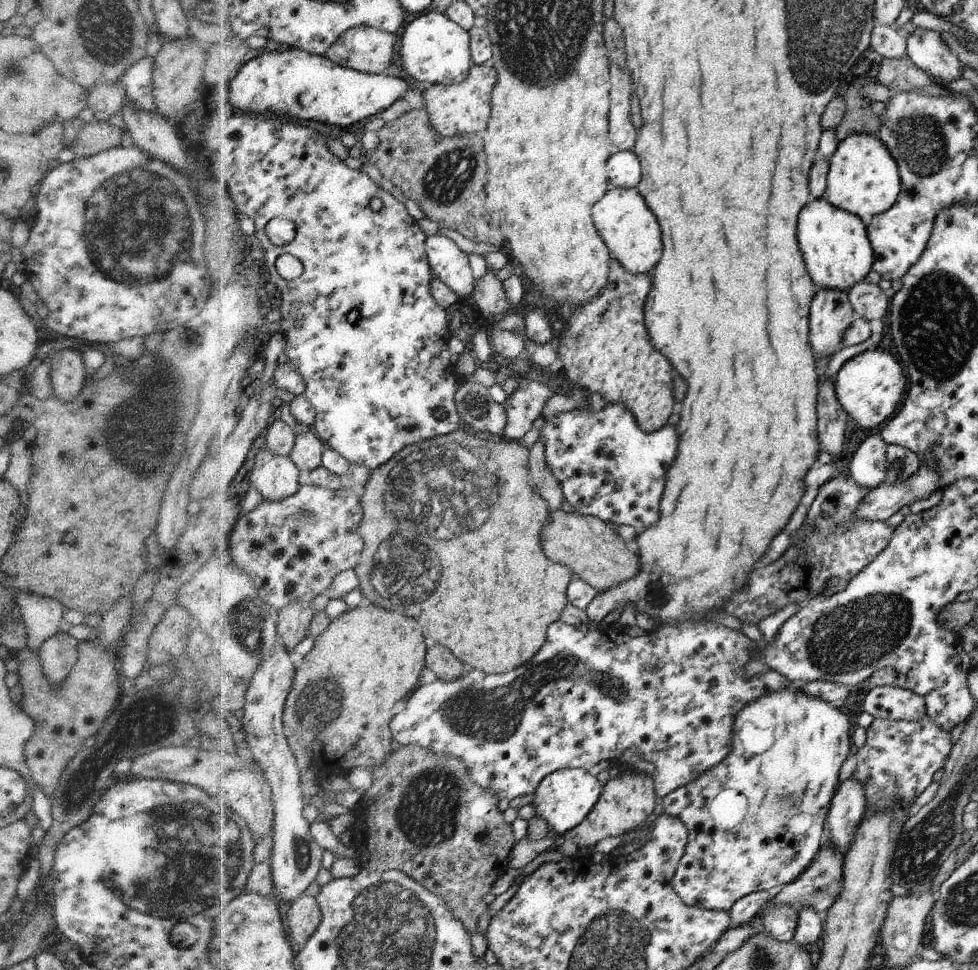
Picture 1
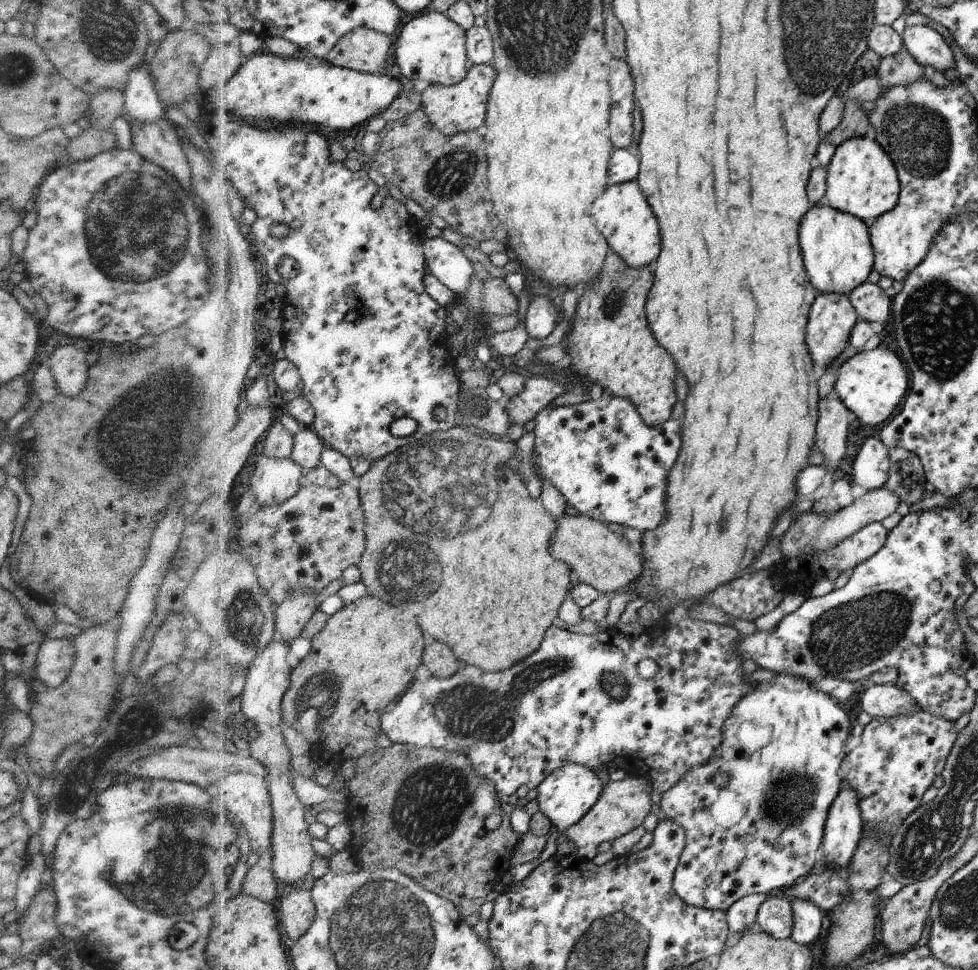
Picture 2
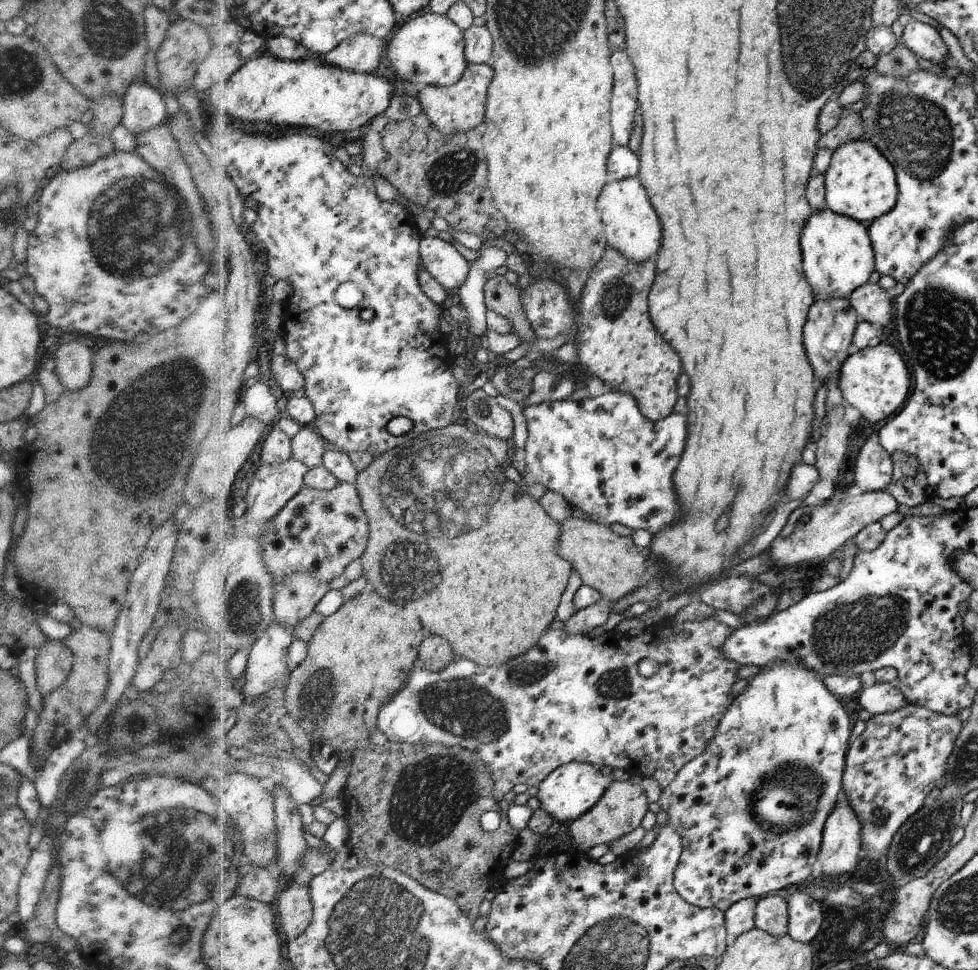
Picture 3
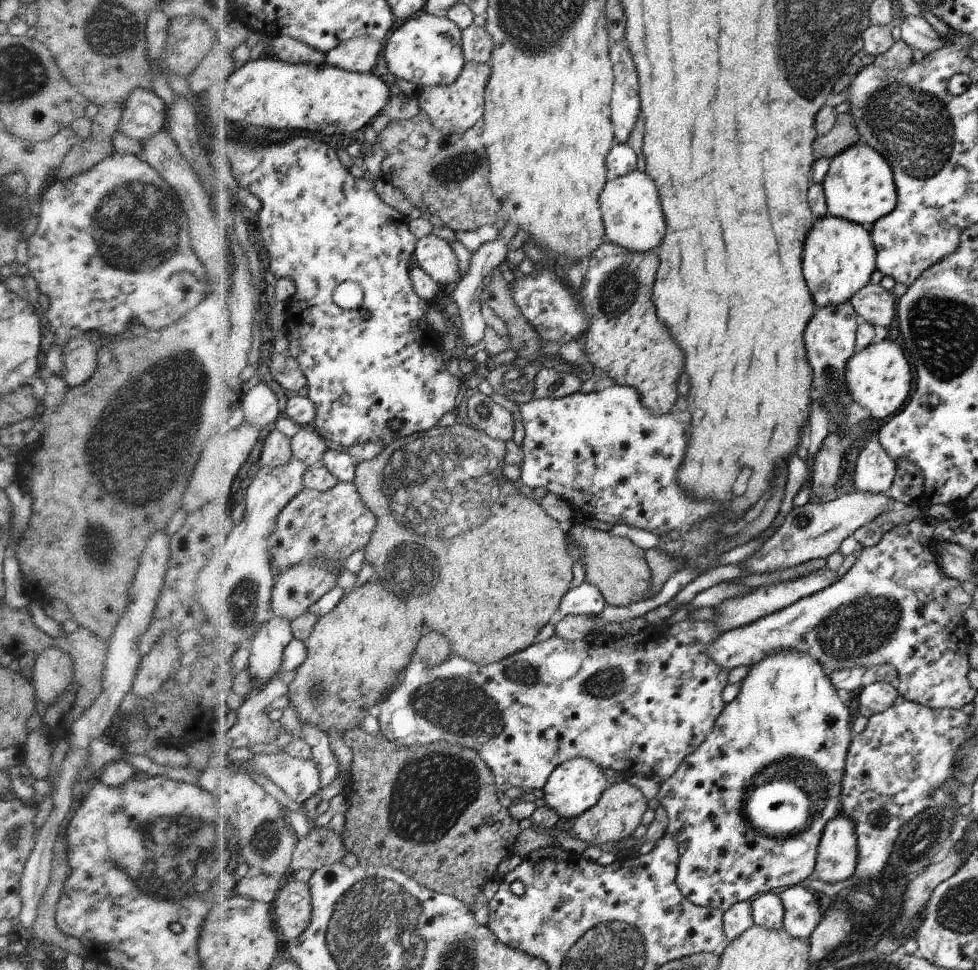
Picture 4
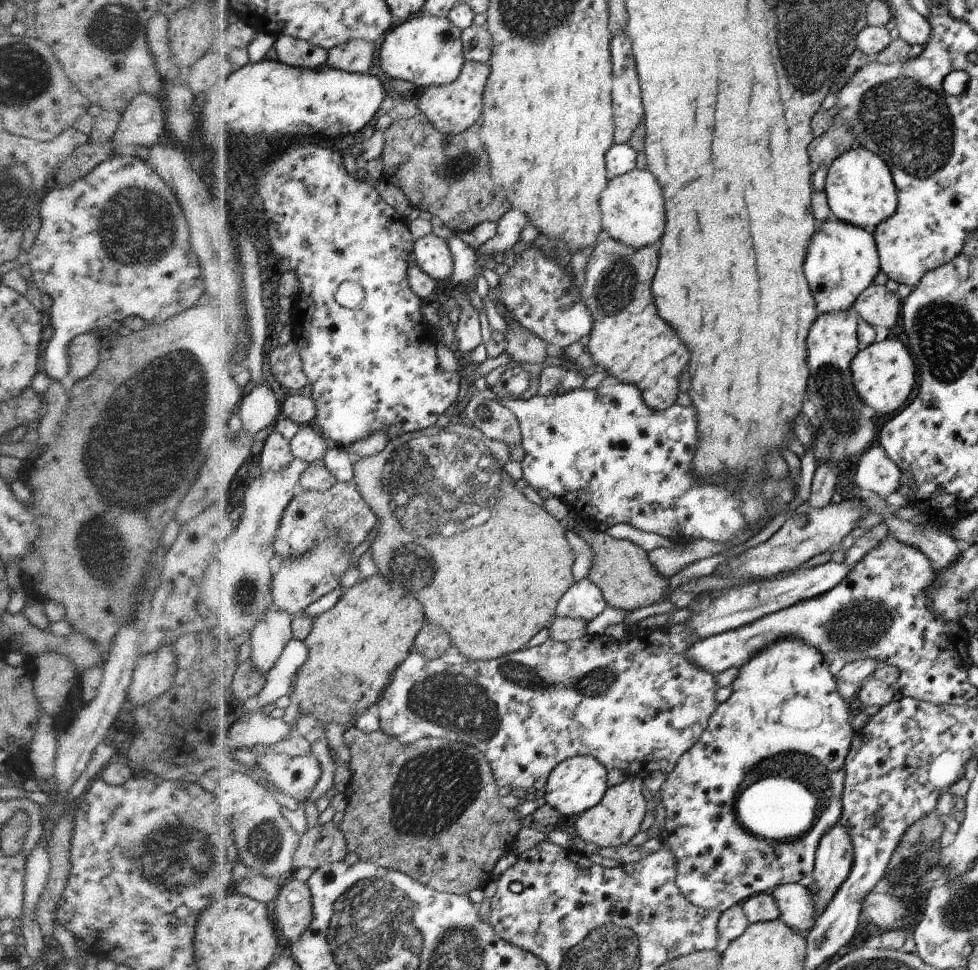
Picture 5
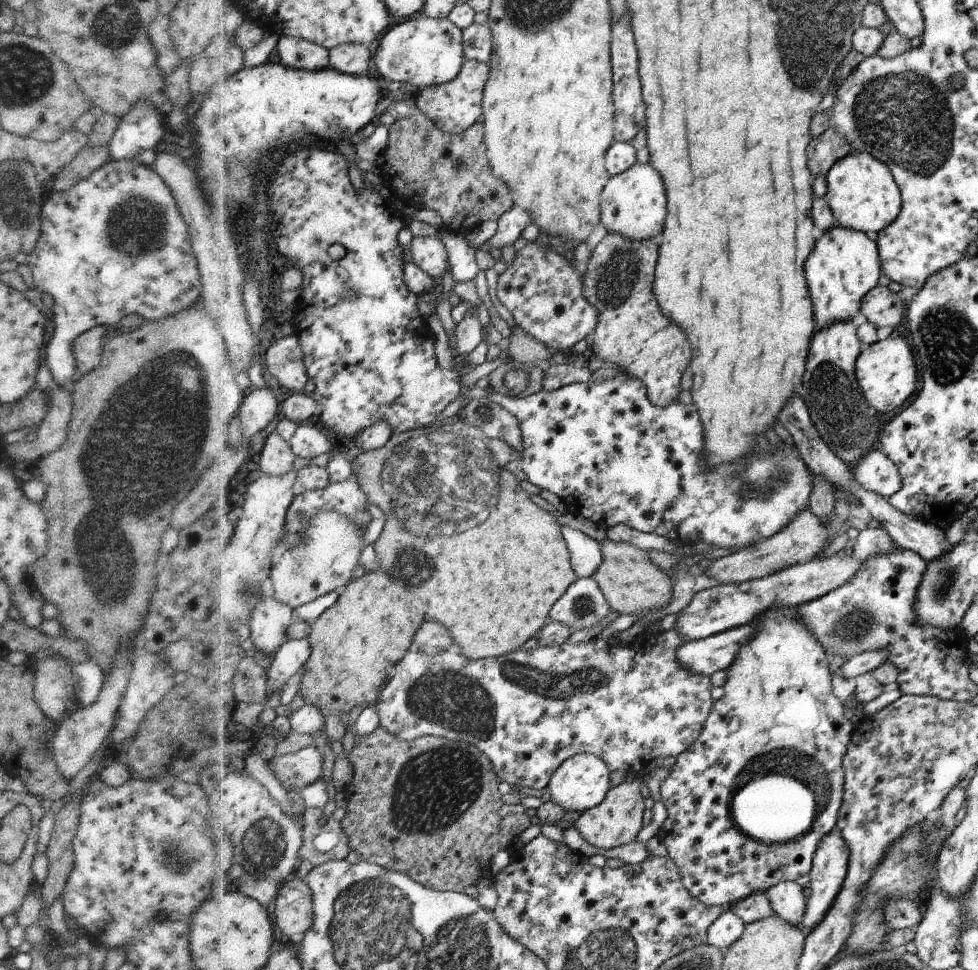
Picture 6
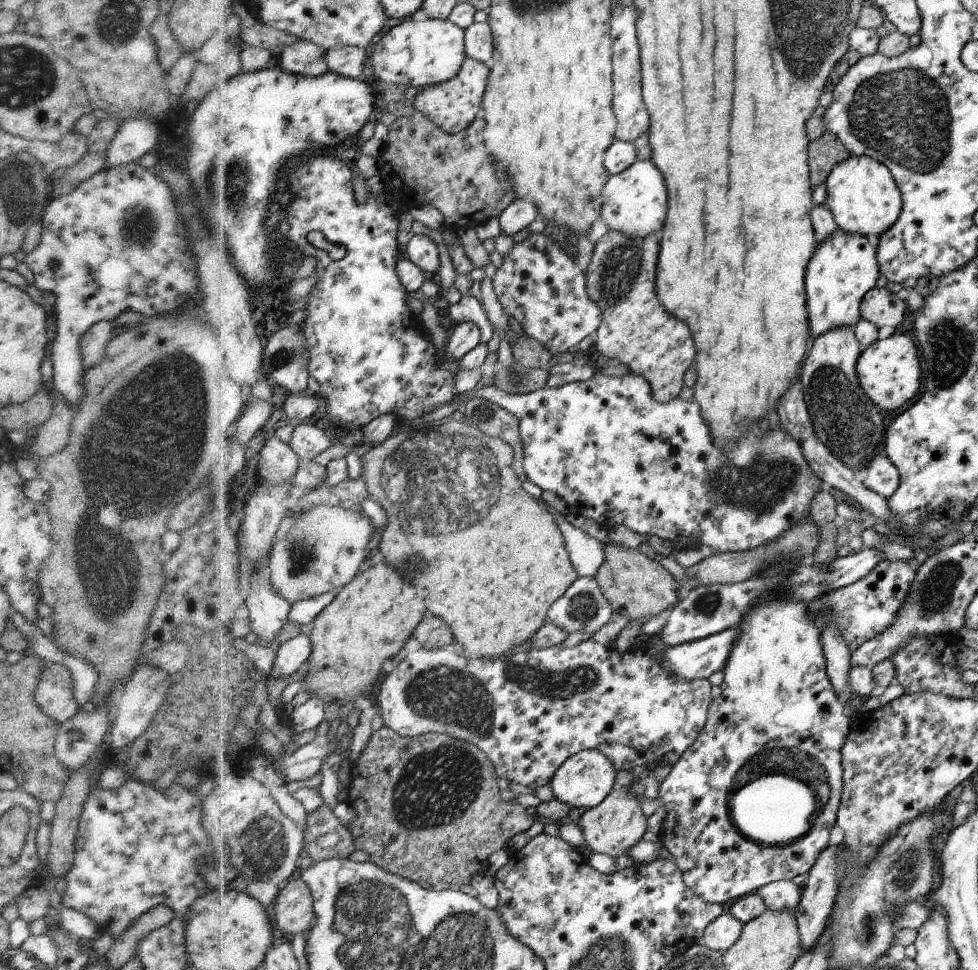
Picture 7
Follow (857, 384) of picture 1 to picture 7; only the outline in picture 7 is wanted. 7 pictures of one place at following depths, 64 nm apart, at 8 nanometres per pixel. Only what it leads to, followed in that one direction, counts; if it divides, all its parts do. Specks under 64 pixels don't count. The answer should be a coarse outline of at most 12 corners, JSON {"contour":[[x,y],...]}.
{"contour":[[912,337],[862,350],[863,391],[885,412],[920,390]]}

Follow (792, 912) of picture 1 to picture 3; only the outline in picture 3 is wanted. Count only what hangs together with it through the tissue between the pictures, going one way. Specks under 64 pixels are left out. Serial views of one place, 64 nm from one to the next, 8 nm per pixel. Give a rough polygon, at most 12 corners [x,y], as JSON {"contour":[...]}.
{"contour":[[783,893],[760,897],[756,928],[776,936],[788,932]]}

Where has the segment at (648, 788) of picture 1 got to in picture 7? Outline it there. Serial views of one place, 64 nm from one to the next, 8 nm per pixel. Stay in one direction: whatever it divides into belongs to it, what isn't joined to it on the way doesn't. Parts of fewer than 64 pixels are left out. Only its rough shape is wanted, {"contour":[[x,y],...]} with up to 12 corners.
{"contour":[[628,787],[580,818],[593,853],[626,855],[646,832]]}

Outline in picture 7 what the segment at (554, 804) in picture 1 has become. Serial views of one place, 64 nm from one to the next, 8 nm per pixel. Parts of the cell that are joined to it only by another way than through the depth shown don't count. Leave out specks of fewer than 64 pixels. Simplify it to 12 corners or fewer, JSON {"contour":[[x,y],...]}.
{"contour":[[602,751],[569,757],[551,779],[559,802],[595,809],[617,771]]}

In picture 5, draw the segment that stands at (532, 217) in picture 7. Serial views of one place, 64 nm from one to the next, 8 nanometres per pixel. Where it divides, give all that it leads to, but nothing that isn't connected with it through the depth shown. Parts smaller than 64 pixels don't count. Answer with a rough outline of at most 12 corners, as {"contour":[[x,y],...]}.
{"contour":[[510,209],[476,250],[478,264],[510,252],[528,218]]}

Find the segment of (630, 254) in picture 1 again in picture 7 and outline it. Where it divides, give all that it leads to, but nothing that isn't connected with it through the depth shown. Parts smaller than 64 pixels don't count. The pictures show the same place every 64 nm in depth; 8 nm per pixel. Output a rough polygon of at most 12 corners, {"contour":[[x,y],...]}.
{"contour":[[636,160],[603,190],[604,221],[630,238],[660,230],[666,184]]}

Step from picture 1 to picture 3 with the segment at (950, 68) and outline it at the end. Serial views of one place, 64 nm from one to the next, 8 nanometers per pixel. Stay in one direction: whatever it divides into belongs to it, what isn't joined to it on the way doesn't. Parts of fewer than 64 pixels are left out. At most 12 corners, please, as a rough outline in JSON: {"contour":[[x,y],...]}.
{"contour":[[916,19],[900,40],[916,58],[938,65],[950,52],[938,30]]}

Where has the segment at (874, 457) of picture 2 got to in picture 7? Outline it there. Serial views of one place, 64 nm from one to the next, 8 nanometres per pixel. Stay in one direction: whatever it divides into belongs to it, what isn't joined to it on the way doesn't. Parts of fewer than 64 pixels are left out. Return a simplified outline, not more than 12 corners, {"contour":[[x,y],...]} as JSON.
{"contour":[[886,455],[866,467],[866,488],[888,500],[899,470]]}

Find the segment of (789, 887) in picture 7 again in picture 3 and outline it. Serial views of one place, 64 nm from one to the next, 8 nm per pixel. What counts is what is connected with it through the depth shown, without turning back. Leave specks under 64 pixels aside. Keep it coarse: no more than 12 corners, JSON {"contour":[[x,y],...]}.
{"contour":[[801,888],[783,893],[788,934],[809,943],[824,922],[822,906]]}

